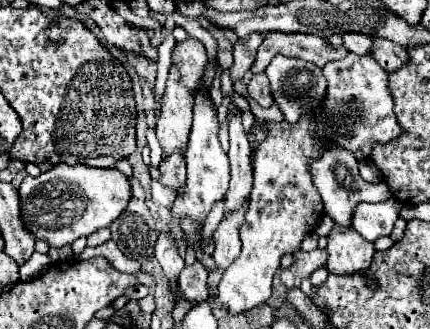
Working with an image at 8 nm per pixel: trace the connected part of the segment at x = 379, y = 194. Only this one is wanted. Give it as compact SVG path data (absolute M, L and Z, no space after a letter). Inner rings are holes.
M328 146L322 160L314 160L314 164L310 168L314 172L314 186L318 188L322 202L324 202L324 212L340 226L346 226L346 228L352 226L352 214L360 202L384 202L392 196L388 184L384 184L384 182L370 184L360 178L358 162L354 160L352 152L348 152L348 150Z

